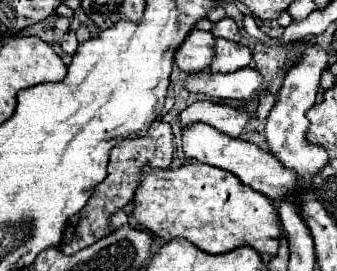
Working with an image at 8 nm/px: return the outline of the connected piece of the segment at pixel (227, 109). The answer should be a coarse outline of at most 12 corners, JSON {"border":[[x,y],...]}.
{"border":[[196,102],[180,114],[180,126],[204,122],[240,136],[250,114],[226,104]]}

